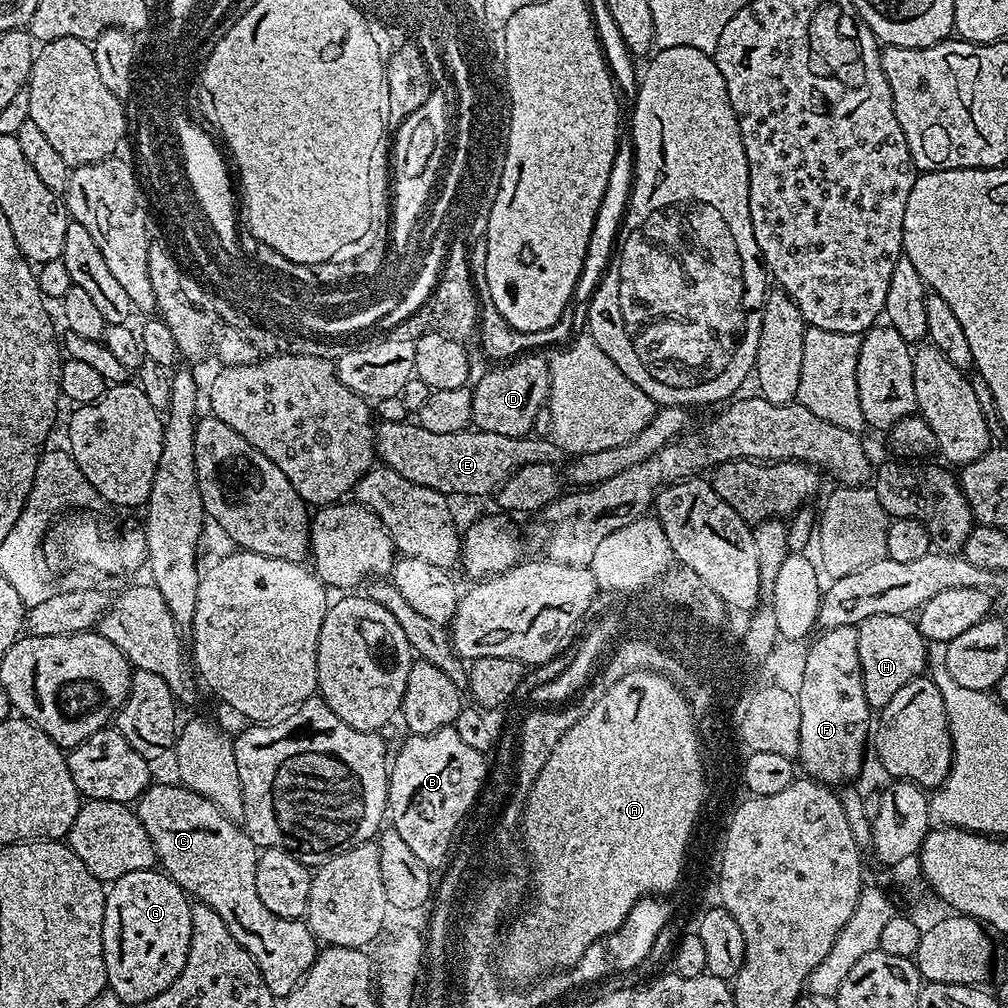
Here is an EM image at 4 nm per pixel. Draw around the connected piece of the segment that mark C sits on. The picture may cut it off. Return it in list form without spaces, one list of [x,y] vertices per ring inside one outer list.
[[[176,782],[153,783],[141,794],[139,800],[135,801],[134,811],[142,826],[146,826],[146,834],[150,834],[150,842],[156,851],[159,867],[167,872],[171,880],[184,889],[189,897],[208,904],[210,910],[222,917],[222,922],[226,922],[230,934],[238,938],[238,946],[245,948],[250,958],[254,958],[272,995],[287,998],[300,985],[300,981],[316,961],[318,941],[303,919],[278,918],[278,914],[270,914],[270,910],[262,906],[262,898],[258,898],[258,890],[254,886],[258,849],[248,833],[237,821],[226,818],[226,814],[222,814],[222,810],[218,810],[214,802],[194,794],[189,788]]]

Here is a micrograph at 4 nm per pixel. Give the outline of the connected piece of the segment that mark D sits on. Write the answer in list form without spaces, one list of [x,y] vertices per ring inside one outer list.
[[[525,354],[511,362],[492,366],[484,377],[472,388],[472,424],[479,431],[490,434],[506,434],[507,436],[527,436],[533,430],[540,411],[545,411],[550,390],[550,370],[548,369],[549,357],[544,354]]]

